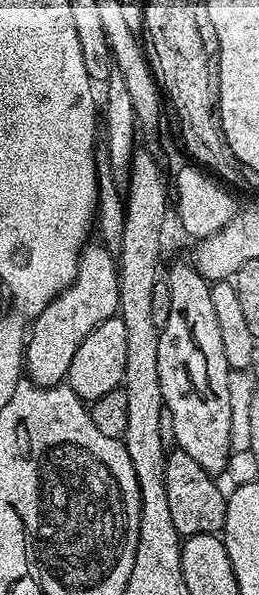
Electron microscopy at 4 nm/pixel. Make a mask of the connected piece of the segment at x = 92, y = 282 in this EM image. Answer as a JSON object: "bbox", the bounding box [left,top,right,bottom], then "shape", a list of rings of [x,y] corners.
{"bbox":[24,244,118,386],"shape":[[[87,244],[83,246],[78,255],[78,271],[74,282],[68,284],[55,298],[47,304],[44,312],[40,312],[28,326],[28,337],[24,342],[24,367],[25,377],[38,386],[56,386],[65,383],[68,364],[72,364],[72,356],[76,356],[76,348],[84,344],[84,336],[92,332],[104,320],[115,317],[118,314],[118,265],[116,258],[105,245]]]}

